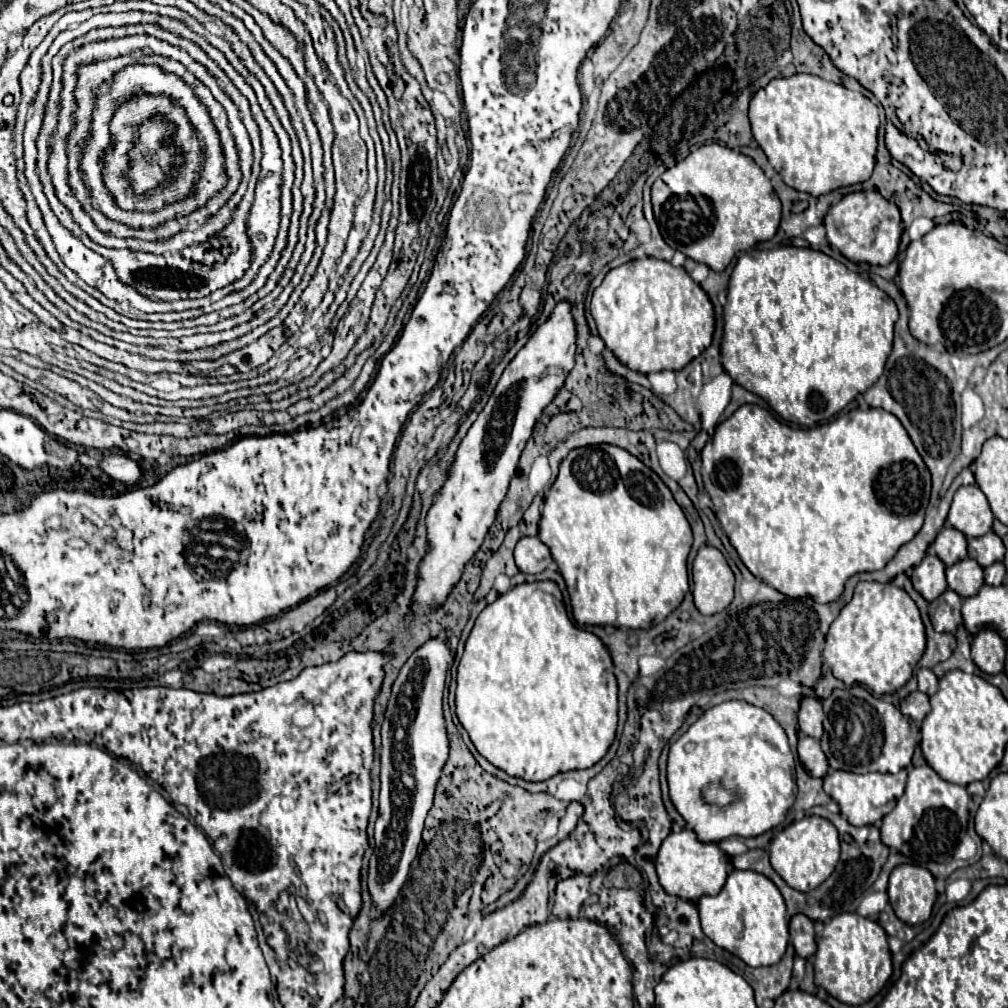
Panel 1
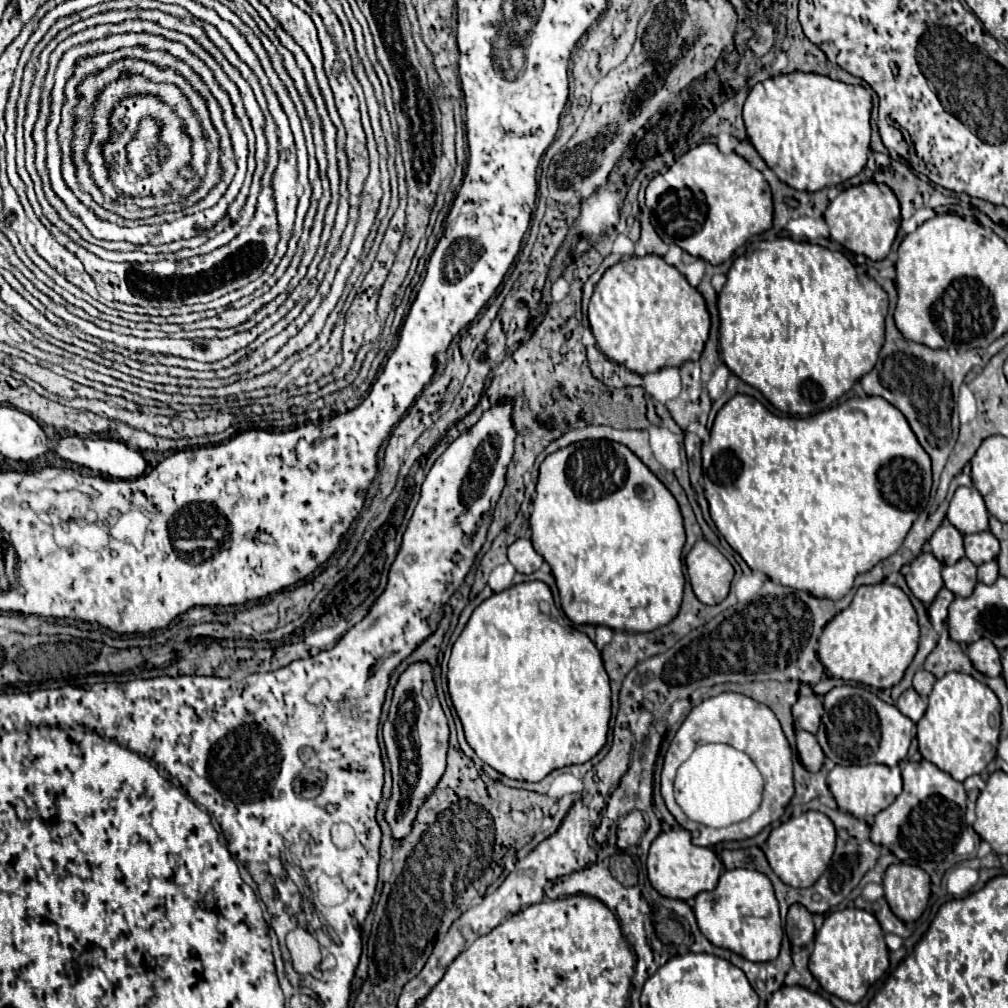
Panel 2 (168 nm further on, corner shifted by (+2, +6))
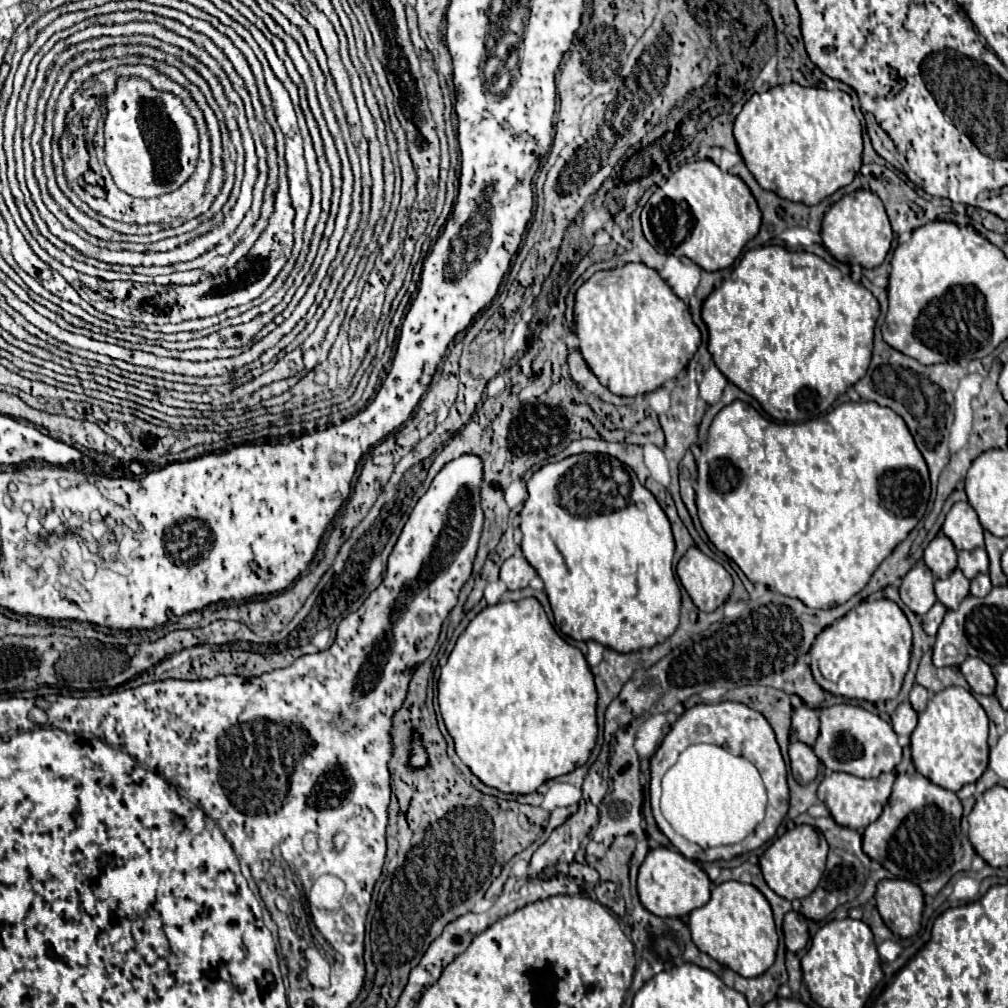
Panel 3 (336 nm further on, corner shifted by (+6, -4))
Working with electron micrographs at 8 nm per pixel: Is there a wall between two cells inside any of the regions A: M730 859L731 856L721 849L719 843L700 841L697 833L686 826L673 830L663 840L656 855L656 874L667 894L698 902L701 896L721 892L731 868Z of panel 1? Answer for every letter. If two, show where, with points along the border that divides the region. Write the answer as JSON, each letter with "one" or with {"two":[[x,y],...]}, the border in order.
{"A":"one"}

